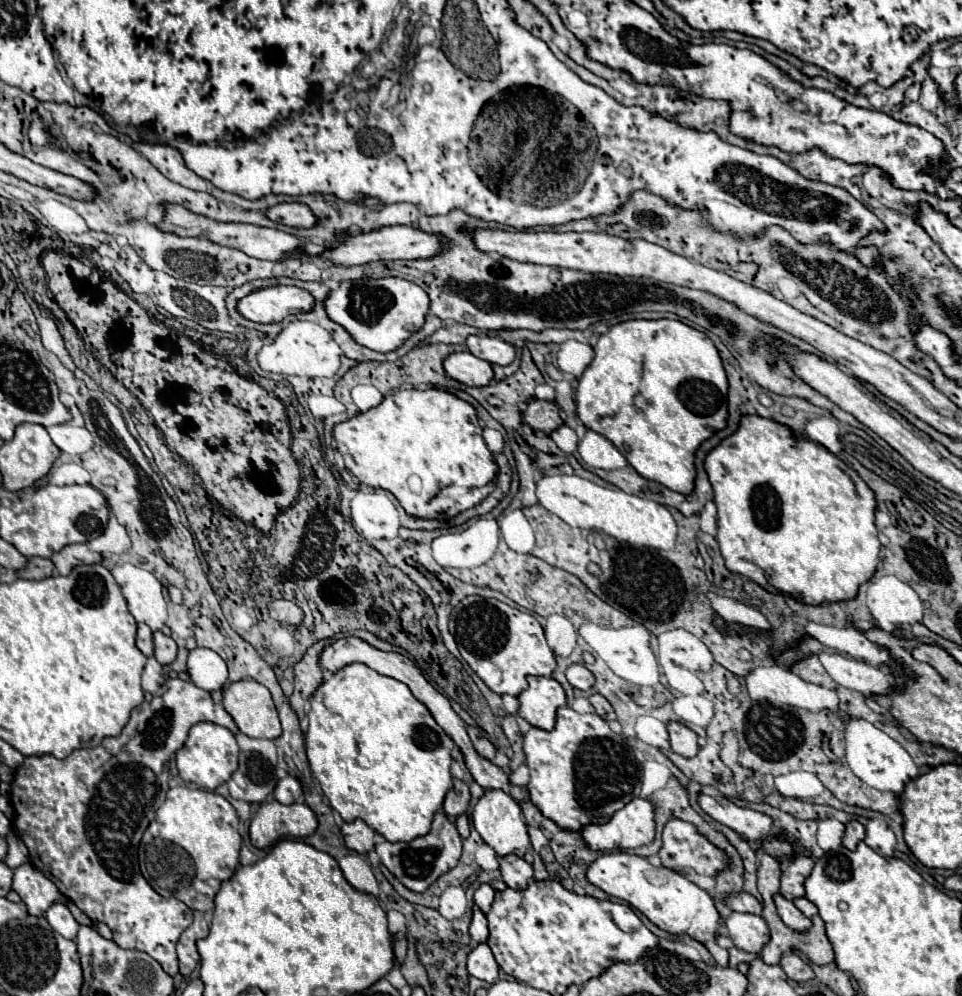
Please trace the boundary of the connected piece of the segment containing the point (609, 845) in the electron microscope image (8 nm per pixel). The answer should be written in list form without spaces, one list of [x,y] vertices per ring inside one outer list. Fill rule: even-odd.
[[[634,798],[630,804],[626,804],[622,810],[618,810],[608,822],[604,824],[588,824],[586,828],[578,830],[580,838],[584,840],[588,850],[594,852],[606,852],[606,850],[628,850],[638,848],[644,844],[650,844],[656,834],[654,824],[654,802],[648,798]]]

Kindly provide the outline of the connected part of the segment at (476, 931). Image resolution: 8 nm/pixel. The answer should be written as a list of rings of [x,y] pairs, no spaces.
[[[476,904],[472,906],[470,936],[472,936],[476,942],[486,942],[486,938],[488,938],[488,922],[486,922],[486,916],[482,914],[482,910],[480,910]]]

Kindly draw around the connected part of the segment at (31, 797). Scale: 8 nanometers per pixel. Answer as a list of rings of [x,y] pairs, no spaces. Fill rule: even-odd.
[[[174,680],[172,686],[166,686],[164,694],[150,694],[138,708],[134,708],[130,722],[124,726],[122,734],[104,740],[98,748],[74,750],[64,760],[58,760],[54,756],[26,758],[24,764],[16,770],[10,794],[10,806],[14,808],[12,824],[30,852],[30,862],[46,878],[50,878],[68,900],[72,900],[88,918],[92,918],[92,922],[106,924],[112,930],[114,942],[120,948],[134,948],[150,954],[156,962],[162,964],[164,972],[170,976],[178,974],[176,942],[180,934],[192,924],[192,910],[176,898],[162,898],[142,878],[138,868],[138,844],[150,820],[154,820],[154,812],[162,806],[162,800],[168,792],[166,764],[174,756],[174,752],[182,748],[190,728],[198,722],[220,724],[232,734],[238,734],[238,726],[234,724],[232,716],[212,700],[210,692],[200,690],[190,682]],[[132,740],[138,742],[138,746],[134,748],[140,756],[118,756]]]

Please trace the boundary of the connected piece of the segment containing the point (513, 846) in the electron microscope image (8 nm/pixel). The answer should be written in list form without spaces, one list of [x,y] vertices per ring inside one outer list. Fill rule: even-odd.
[[[486,790],[486,794],[478,800],[478,804],[474,808],[472,820],[474,820],[476,832],[482,836],[482,840],[488,846],[494,848],[494,852],[498,856],[516,854],[516,856],[522,858],[526,854],[526,850],[530,846],[528,830],[526,830],[526,824],[524,824],[524,818],[522,818],[518,802],[514,798],[510,798],[506,792],[502,792],[502,790]]]

